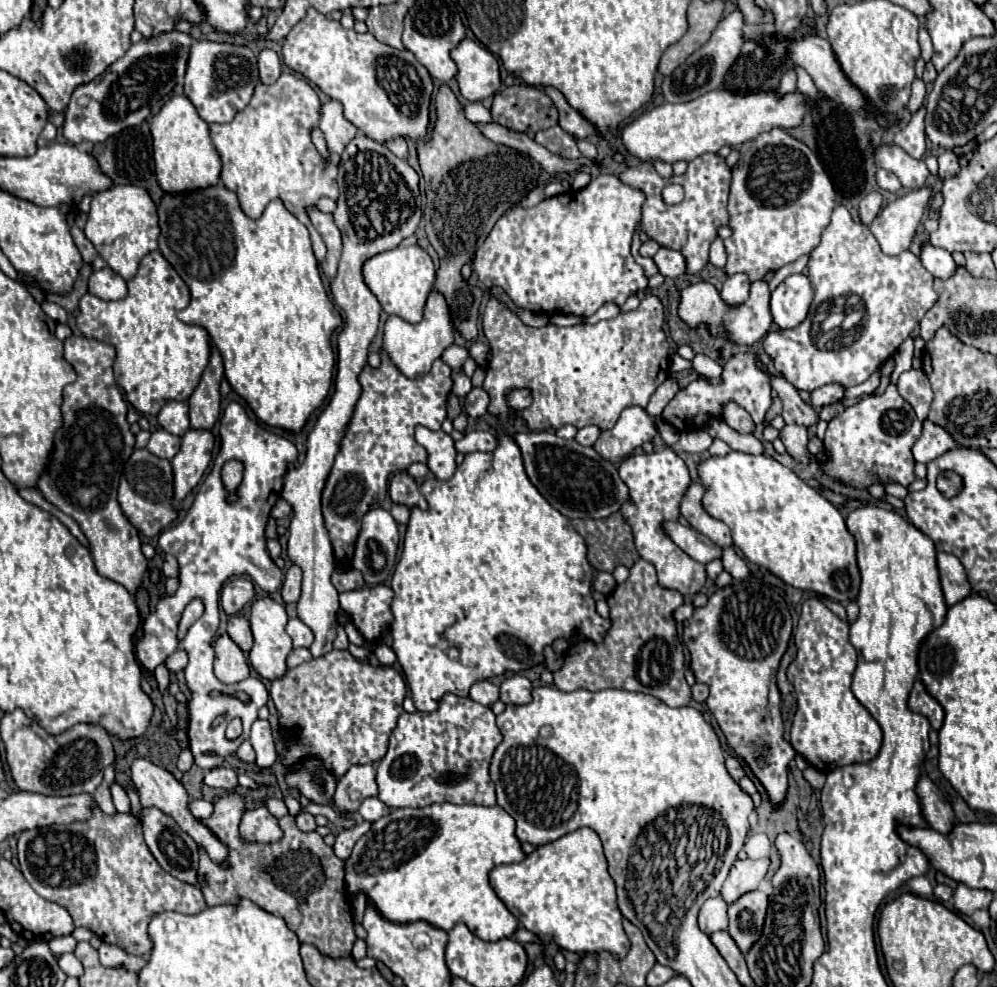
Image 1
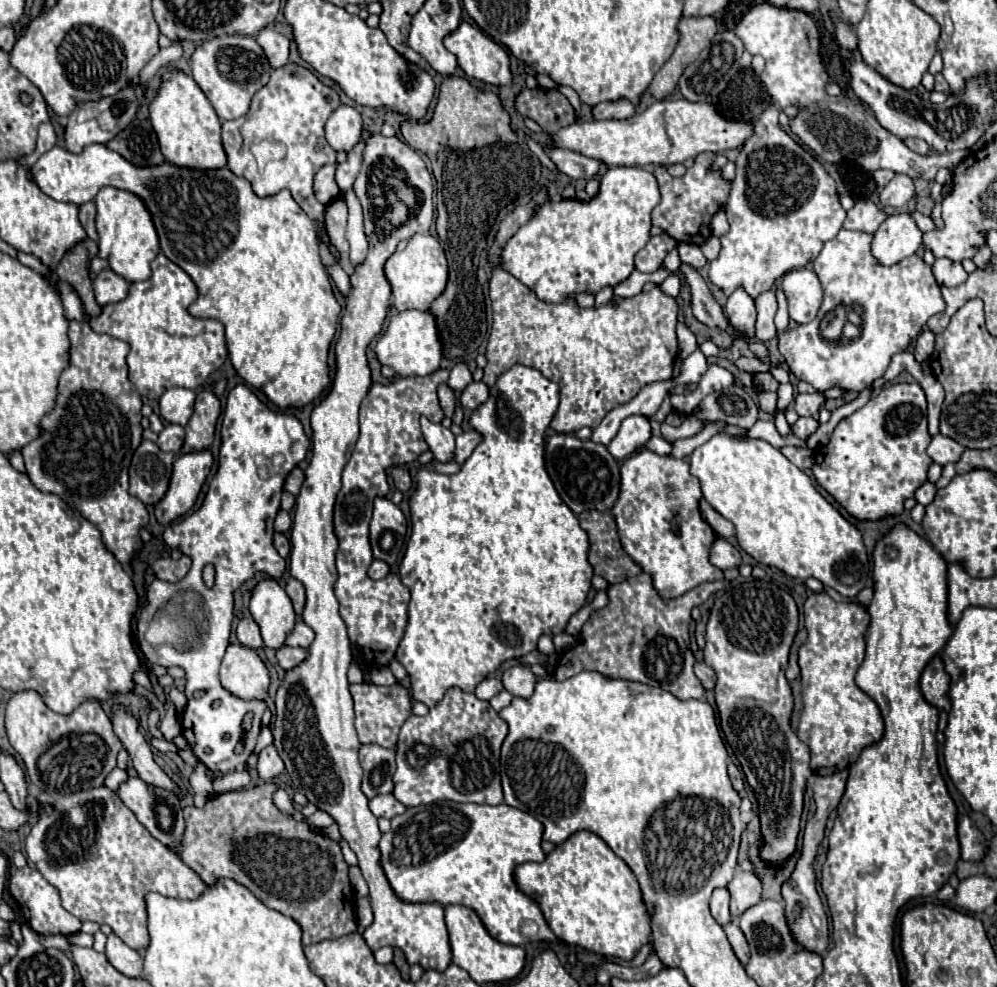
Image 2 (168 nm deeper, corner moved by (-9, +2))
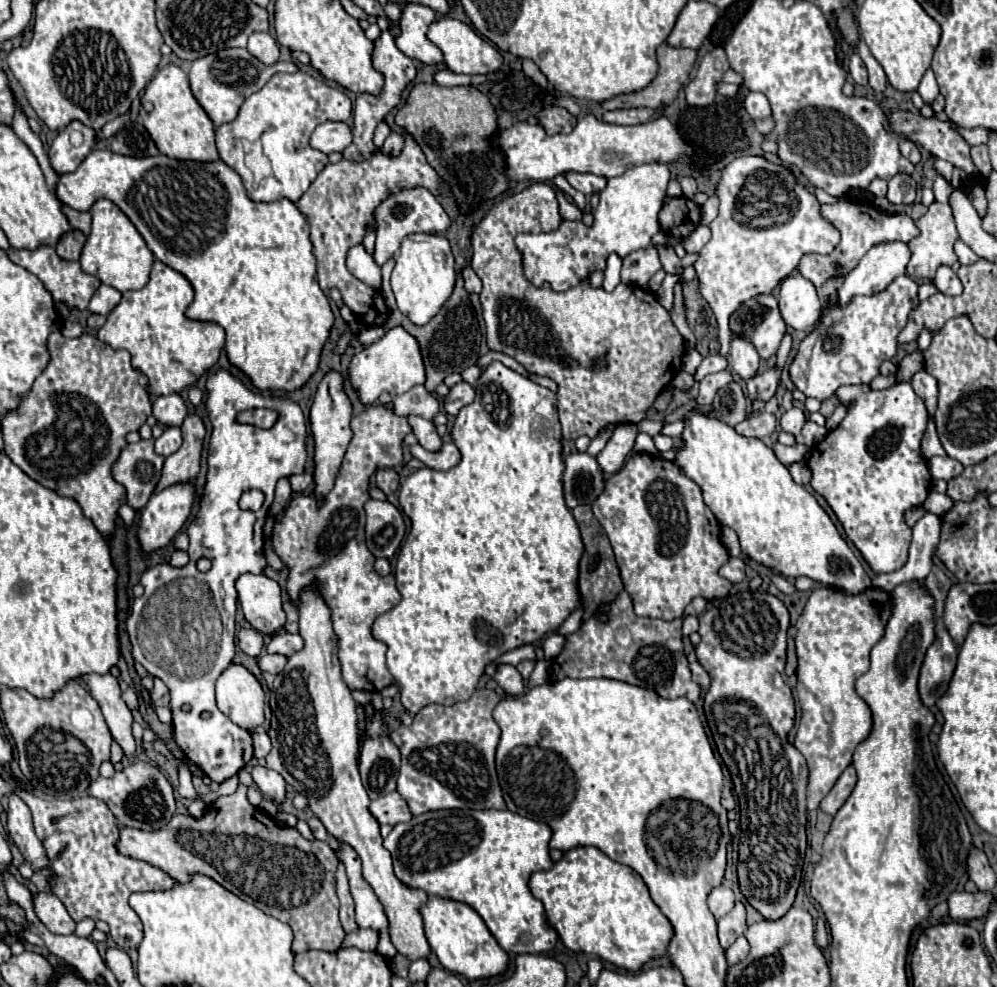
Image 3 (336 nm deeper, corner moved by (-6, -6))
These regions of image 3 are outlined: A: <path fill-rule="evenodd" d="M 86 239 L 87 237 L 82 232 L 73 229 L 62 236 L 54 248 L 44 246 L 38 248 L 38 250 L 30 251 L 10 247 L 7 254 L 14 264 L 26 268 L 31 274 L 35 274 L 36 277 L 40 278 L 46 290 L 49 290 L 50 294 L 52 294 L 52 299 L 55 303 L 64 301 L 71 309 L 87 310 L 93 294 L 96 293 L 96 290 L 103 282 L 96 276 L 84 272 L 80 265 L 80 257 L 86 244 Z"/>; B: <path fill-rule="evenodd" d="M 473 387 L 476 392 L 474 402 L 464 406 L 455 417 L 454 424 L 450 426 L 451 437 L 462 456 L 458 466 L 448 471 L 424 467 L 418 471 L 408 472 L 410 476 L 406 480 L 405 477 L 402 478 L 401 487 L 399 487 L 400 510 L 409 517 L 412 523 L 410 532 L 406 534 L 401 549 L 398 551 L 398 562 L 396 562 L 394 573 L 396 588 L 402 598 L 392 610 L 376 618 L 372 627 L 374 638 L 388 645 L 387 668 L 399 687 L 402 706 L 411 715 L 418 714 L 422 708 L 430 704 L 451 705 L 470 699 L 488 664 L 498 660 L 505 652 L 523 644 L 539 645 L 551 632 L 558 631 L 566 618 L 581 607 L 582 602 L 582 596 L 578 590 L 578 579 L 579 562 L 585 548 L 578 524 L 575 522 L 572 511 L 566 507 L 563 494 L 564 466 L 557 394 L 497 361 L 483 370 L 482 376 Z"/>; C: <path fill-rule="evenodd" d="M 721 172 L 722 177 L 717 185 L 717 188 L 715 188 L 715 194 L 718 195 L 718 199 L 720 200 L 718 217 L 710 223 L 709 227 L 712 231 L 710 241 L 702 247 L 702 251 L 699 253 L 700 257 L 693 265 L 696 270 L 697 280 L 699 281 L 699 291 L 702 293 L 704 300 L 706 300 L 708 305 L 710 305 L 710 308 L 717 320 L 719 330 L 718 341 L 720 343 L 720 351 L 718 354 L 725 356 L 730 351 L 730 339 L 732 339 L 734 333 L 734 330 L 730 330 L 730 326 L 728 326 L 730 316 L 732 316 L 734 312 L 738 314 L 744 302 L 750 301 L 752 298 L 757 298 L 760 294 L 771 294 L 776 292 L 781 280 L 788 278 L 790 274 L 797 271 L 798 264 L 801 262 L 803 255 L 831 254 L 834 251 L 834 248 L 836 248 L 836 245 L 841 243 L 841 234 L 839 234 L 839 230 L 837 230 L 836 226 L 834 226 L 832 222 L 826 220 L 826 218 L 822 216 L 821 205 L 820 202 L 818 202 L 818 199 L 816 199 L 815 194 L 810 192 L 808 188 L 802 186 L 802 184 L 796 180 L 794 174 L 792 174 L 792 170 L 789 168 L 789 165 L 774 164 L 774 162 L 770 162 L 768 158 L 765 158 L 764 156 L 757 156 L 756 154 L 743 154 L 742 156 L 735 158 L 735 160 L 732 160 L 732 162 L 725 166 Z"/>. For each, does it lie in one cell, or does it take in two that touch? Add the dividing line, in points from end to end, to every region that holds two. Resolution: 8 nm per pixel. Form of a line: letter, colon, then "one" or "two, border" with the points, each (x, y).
A: two, border (54, 248), (59, 257), (66, 260), (79, 261)
B: one
C: one

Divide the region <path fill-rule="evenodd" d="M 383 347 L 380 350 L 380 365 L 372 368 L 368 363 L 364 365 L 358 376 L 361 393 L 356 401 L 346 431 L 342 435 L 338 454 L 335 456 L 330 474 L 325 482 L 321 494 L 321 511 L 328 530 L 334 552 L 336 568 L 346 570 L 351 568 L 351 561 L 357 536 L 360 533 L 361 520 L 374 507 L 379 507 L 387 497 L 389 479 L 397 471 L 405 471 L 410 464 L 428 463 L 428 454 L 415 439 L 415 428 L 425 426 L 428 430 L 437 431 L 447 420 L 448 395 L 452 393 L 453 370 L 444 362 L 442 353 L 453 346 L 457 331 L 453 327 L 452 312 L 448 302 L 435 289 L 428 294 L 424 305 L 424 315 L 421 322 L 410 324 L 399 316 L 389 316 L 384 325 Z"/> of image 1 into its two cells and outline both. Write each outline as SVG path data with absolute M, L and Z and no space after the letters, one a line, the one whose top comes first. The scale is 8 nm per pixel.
M432 289L424 305L424 315L421 322L410 324L399 316L392 315L386 320L383 334L383 348L387 350L398 370L408 378L417 378L417 376L427 374L431 370L432 363L437 358L441 358L442 353L449 346L453 346L457 331L453 327L452 312L449 311L448 302L446 302L444 295Z
M380 350L380 365L372 368L368 363L364 365L358 376L361 393L356 401L346 431L342 435L338 454L335 456L330 474L325 482L321 494L321 511L328 530L330 541L334 552L336 568L346 570L351 568L351 561L357 536L360 533L361 520L374 507L379 507L384 498L387 497L389 479L397 471L405 471L410 464L428 463L428 454L421 444L415 439L415 428L425 426L428 430L437 431L442 428L442 423L447 420L448 395L452 393L453 370L444 362L443 358L437 358L432 363L431 370L417 378L408 378L402 374L398 367L390 359L387 350Z

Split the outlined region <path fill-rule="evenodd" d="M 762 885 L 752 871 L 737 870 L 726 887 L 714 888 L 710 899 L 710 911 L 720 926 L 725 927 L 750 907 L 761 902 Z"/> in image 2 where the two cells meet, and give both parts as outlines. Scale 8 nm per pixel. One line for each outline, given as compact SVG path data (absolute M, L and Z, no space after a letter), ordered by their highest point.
M737 870L726 887L730 892L731 921L738 921L746 910L762 900L762 885L759 877L752 870Z
M727 887L714 888L710 899L710 911L713 918L722 927L731 921L730 892Z

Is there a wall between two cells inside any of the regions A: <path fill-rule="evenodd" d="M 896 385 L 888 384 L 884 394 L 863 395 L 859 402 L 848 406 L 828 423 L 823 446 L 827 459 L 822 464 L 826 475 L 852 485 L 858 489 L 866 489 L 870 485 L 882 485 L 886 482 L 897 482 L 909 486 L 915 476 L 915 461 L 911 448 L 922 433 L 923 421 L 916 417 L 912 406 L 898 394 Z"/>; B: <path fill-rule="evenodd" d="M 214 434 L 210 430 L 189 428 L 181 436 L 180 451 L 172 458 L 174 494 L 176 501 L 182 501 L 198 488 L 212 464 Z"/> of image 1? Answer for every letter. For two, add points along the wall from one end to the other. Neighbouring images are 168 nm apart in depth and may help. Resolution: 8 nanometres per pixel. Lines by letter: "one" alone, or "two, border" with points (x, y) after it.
A: one
B: one

